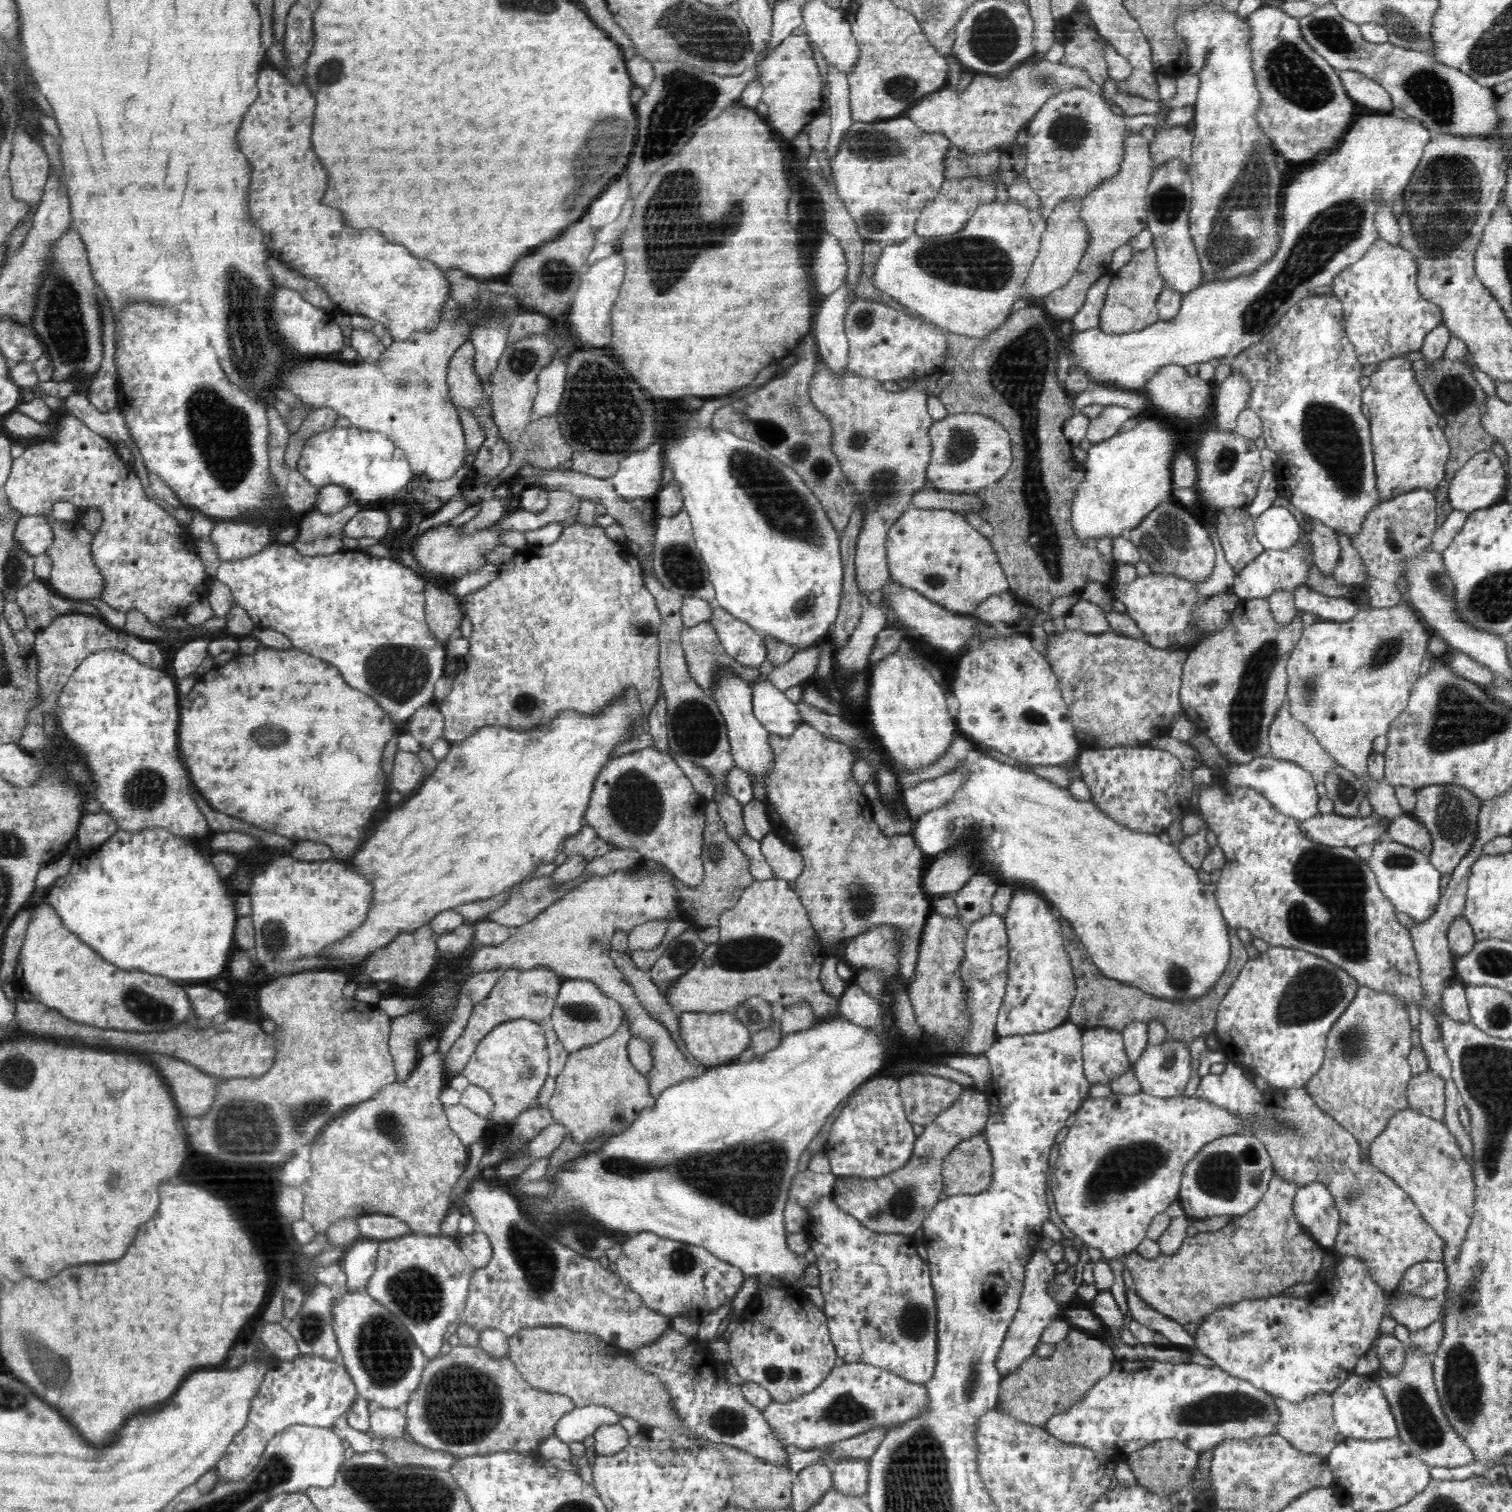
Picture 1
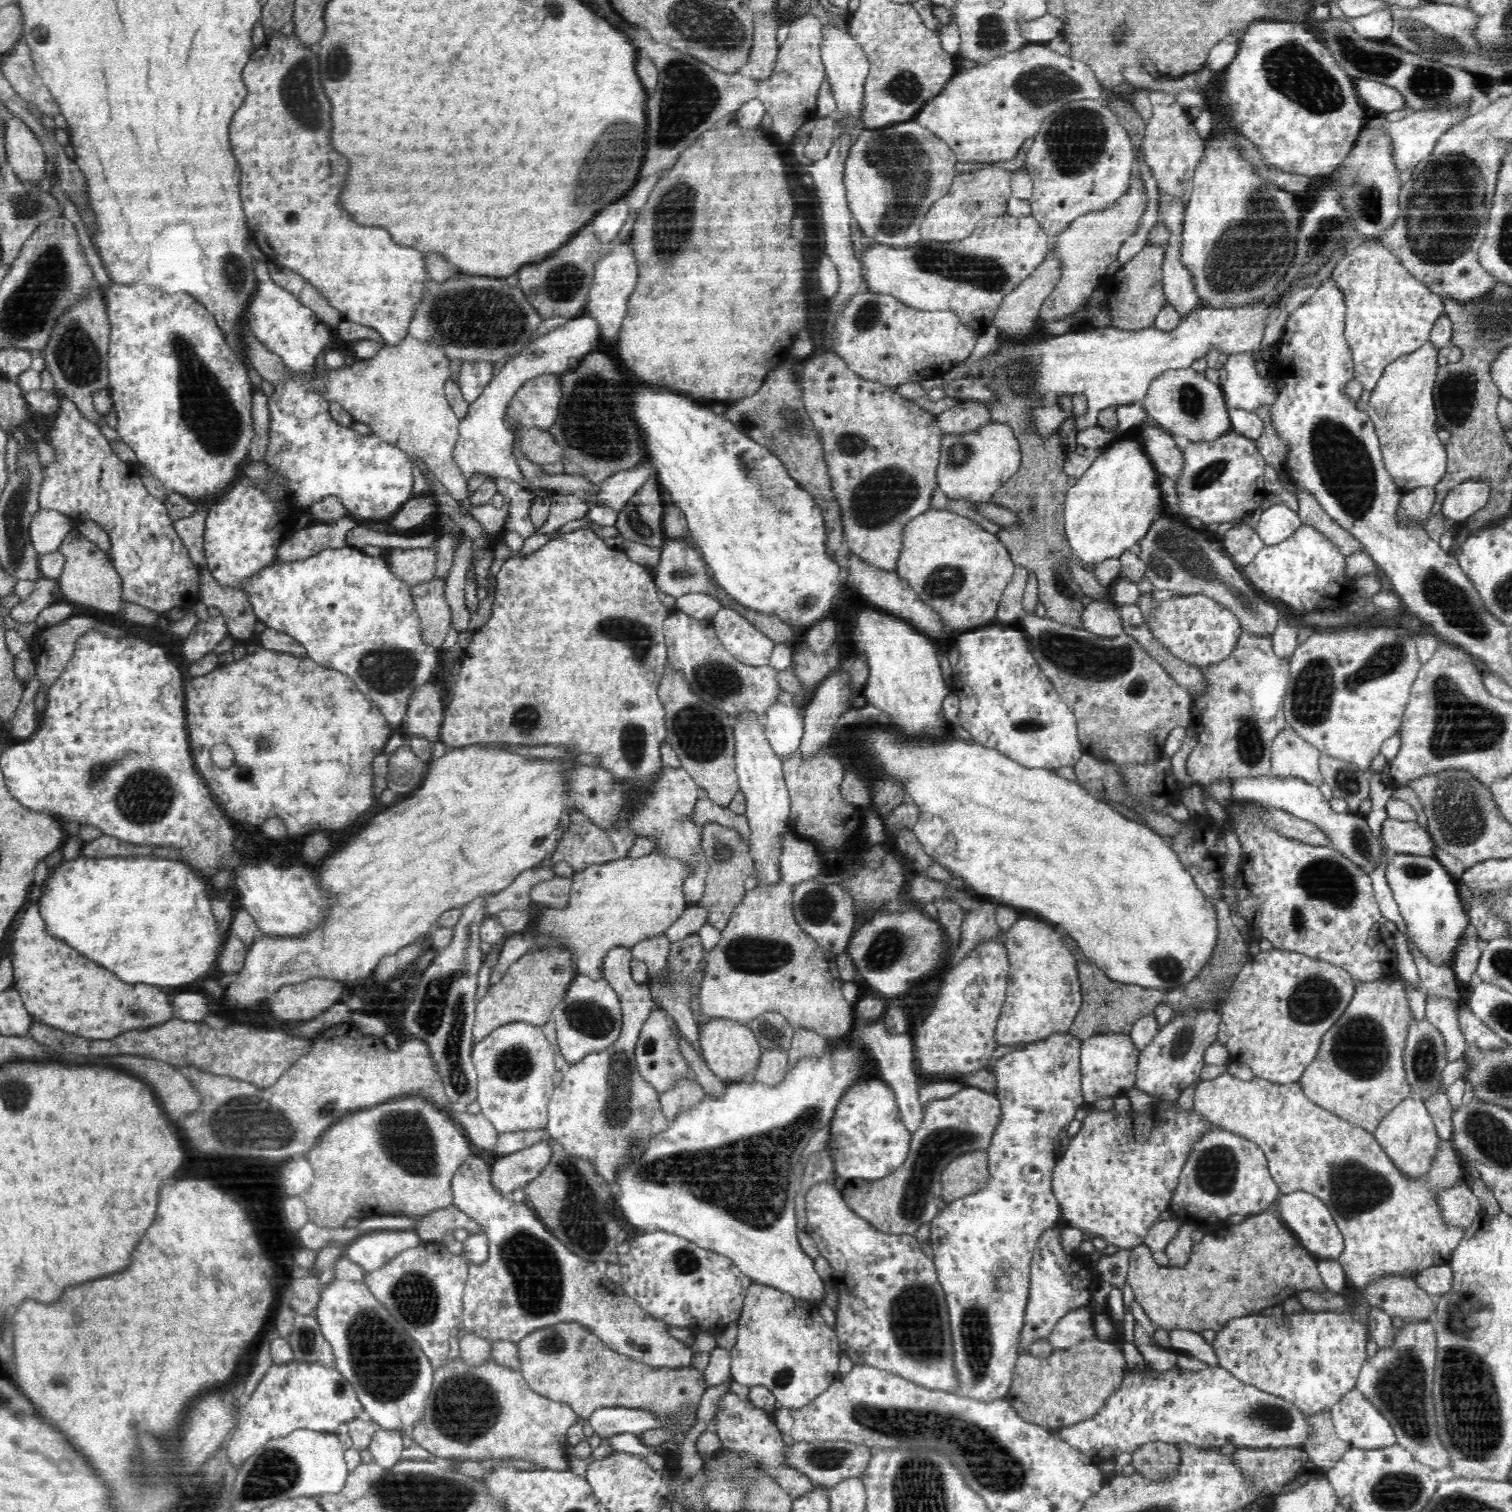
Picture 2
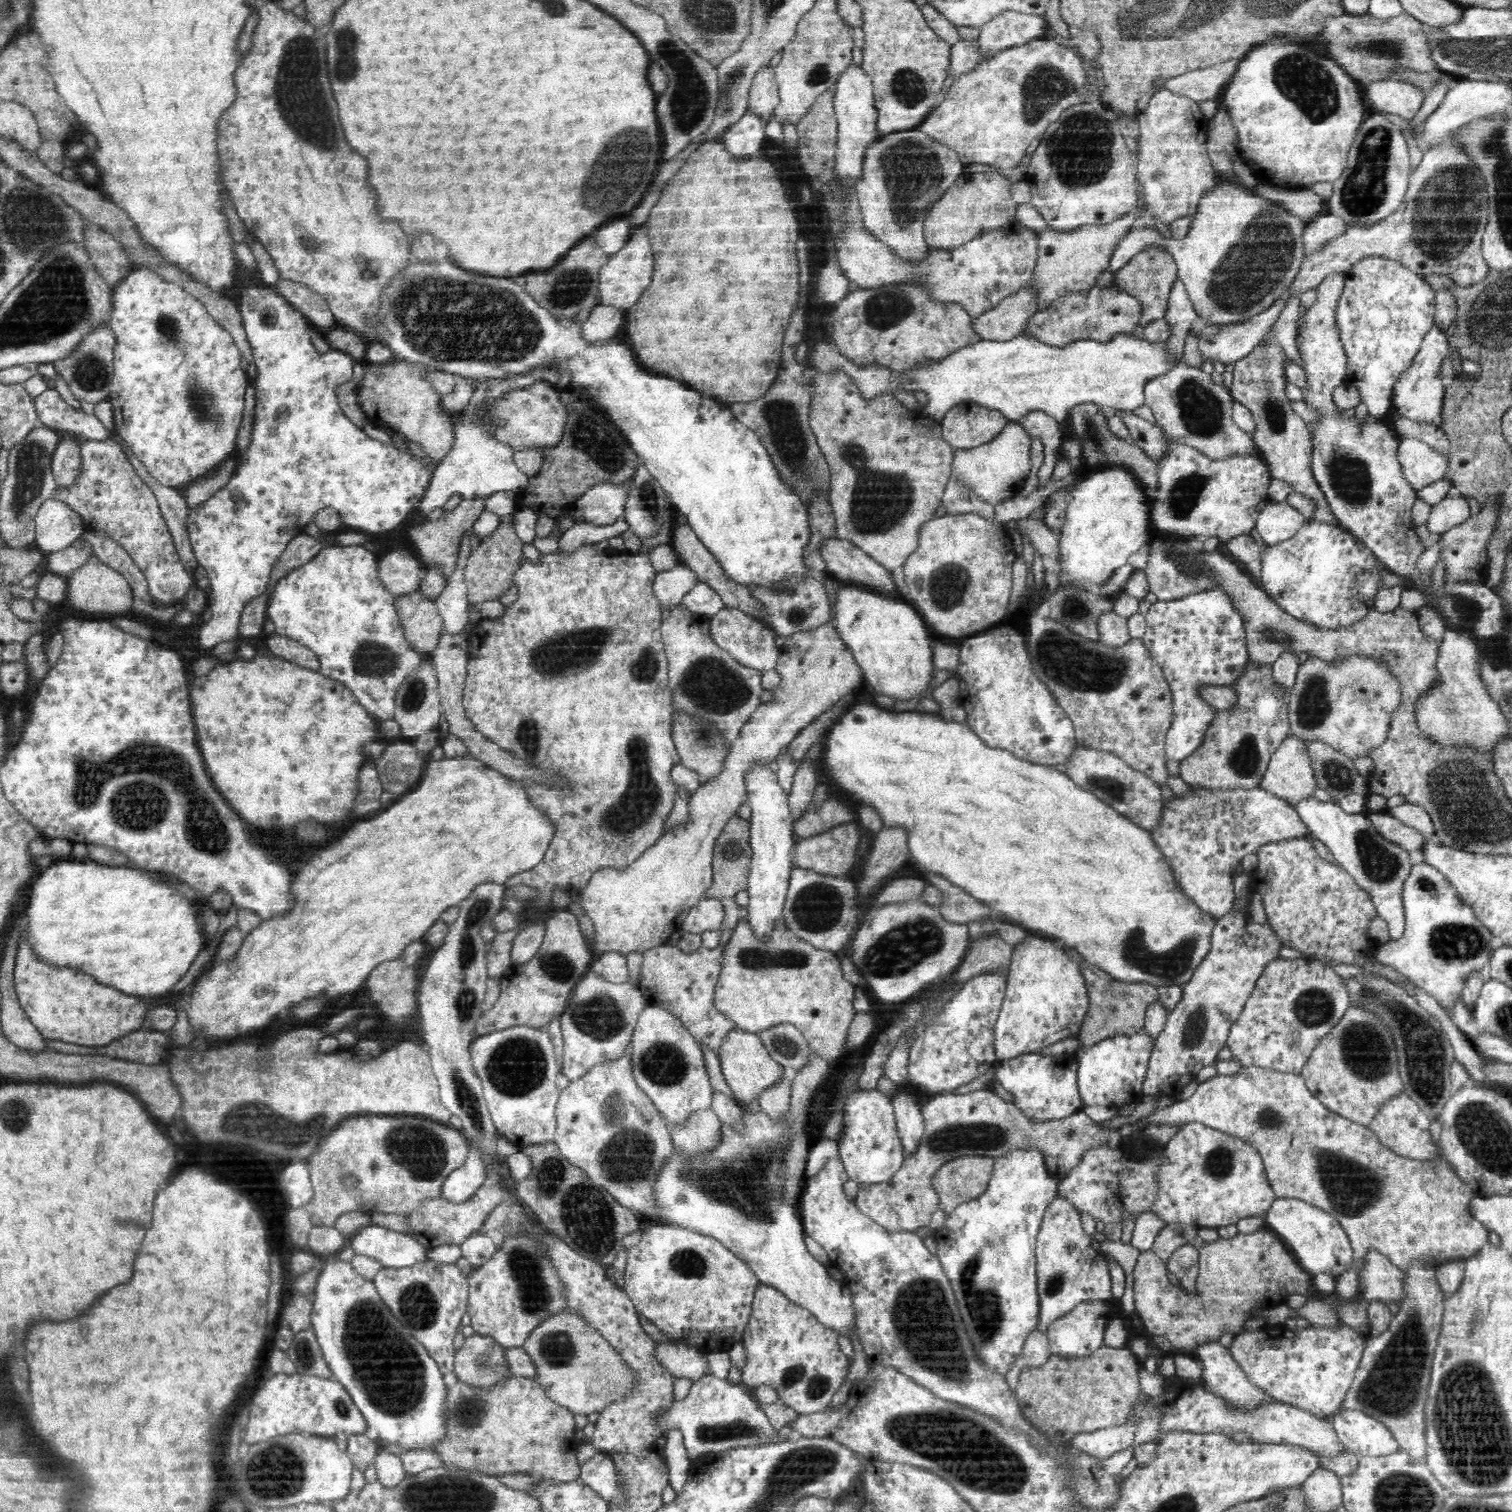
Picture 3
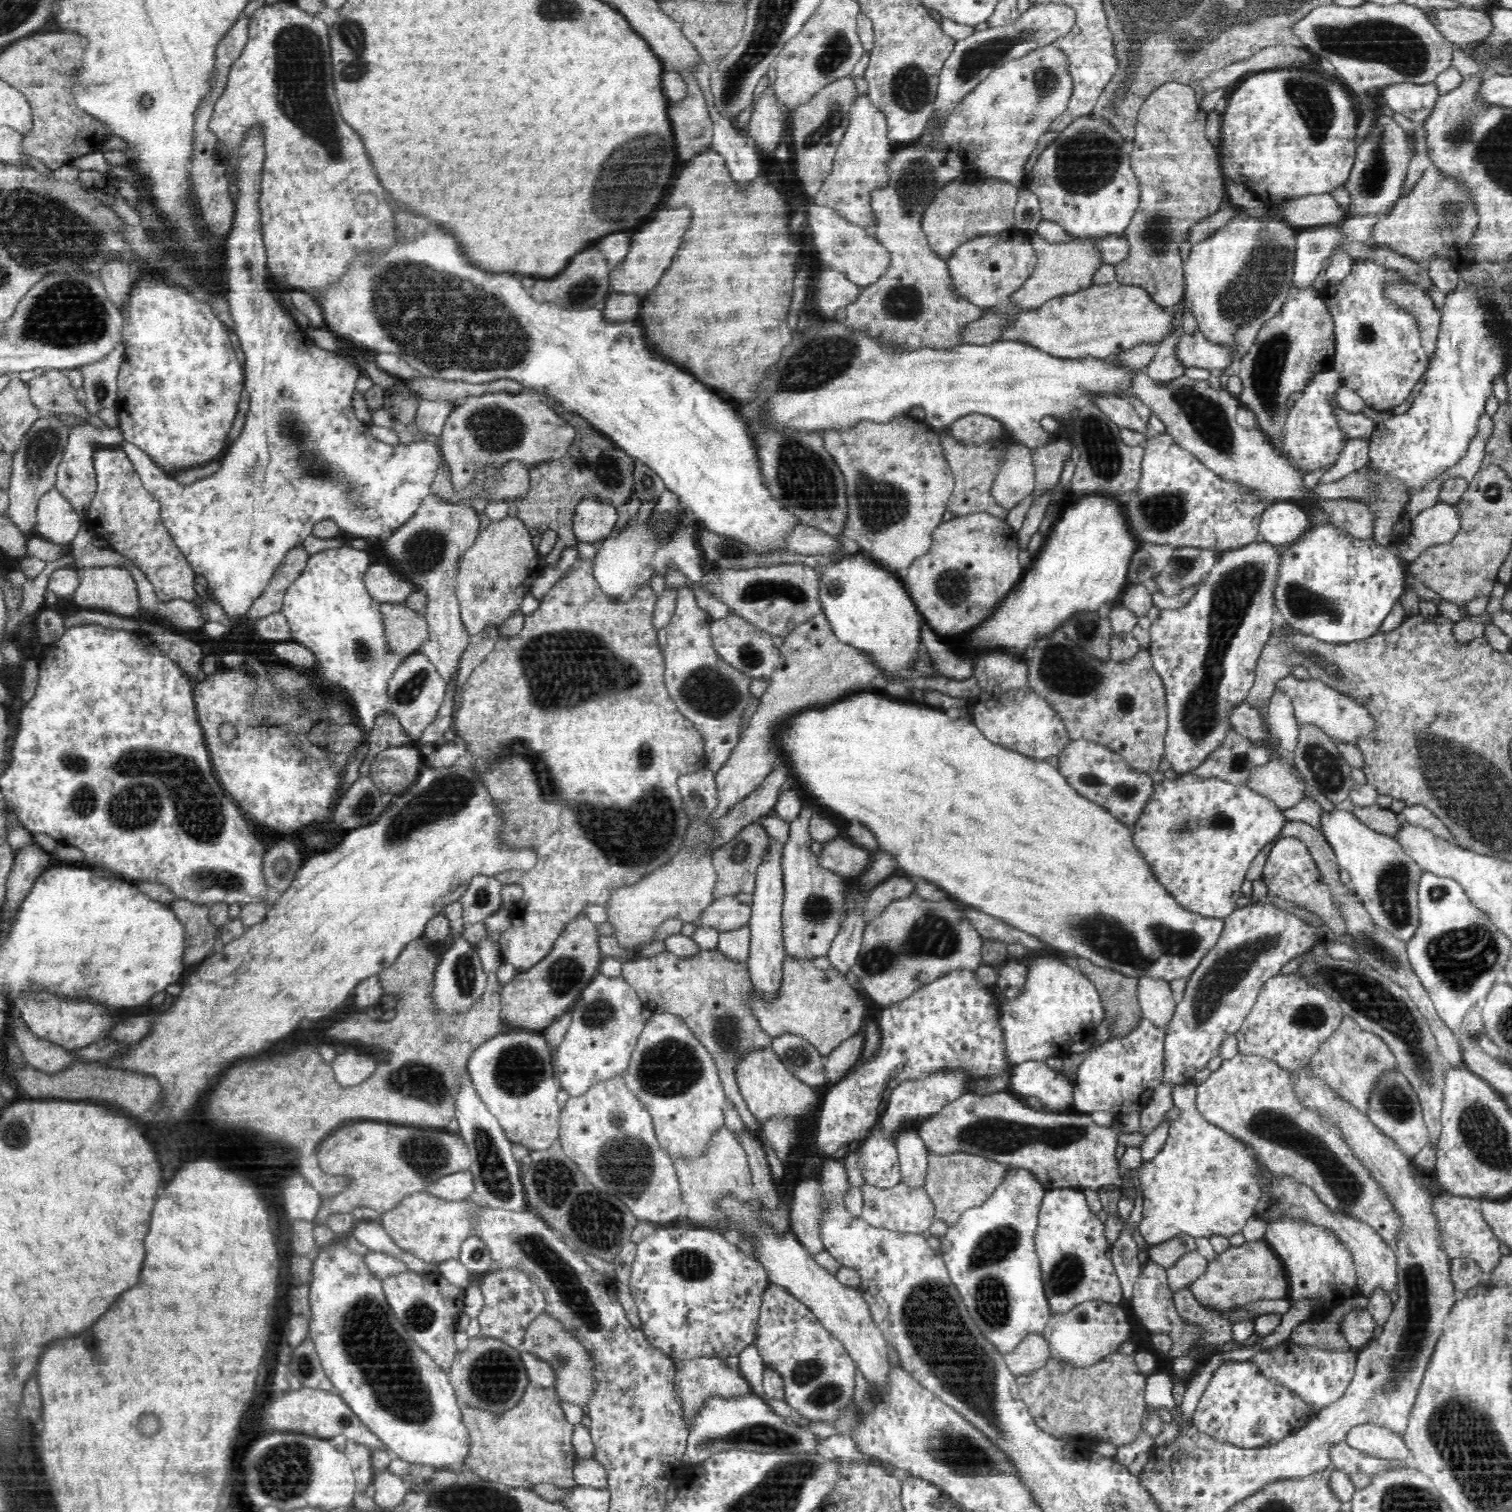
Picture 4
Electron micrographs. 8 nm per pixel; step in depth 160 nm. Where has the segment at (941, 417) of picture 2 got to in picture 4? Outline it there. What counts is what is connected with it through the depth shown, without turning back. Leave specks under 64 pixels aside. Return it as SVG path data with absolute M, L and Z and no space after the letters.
M964 415L947 427L956 440L964 444L984 444L995 440L1006 431L1002 421L986 415Z

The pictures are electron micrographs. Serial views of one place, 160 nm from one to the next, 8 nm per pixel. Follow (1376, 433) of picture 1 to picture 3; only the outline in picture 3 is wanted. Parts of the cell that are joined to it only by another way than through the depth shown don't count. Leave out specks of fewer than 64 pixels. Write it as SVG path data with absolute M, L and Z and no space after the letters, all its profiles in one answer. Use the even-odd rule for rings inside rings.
M1433 324L1432 328L1424 335L1420 350L1415 356L1414 366L1408 367L1407 371L1403 372L1402 378L1395 384L1394 406L1390 408L1390 411L1383 418L1380 418L1385 424L1388 424L1390 429L1394 430L1390 424L1396 418L1410 418L1410 420L1422 424L1422 422L1432 422L1440 414L1444 400L1444 388L1446 387L1445 379L1440 377L1440 366L1442 366L1442 361L1446 358L1446 354L1448 354L1448 339L1446 333L1439 326ZM1405 436L1399 440L1398 457L1404 479L1418 490L1443 479L1449 462L1427 443Z

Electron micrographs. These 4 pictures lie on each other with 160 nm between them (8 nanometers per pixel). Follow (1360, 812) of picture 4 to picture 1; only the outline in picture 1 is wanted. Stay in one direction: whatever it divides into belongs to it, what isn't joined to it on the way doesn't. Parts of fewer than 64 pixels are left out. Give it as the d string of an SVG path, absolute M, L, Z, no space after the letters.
M1411 814L1392 819L1387 832L1388 840L1412 847L1425 855L1432 852L1432 837L1428 829Z

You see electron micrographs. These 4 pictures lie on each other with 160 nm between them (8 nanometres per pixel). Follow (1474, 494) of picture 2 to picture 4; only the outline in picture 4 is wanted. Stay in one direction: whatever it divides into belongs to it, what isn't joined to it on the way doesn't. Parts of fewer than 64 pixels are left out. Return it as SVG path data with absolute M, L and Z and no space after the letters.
M1437 502L1432 508L1426 508L1418 514L1411 522L1411 532L1402 536L1402 544L1398 545L1398 554L1401 554L1400 561L1410 564L1428 549L1439 547L1440 544L1450 542L1460 531L1461 516L1458 516L1457 506L1448 503Z

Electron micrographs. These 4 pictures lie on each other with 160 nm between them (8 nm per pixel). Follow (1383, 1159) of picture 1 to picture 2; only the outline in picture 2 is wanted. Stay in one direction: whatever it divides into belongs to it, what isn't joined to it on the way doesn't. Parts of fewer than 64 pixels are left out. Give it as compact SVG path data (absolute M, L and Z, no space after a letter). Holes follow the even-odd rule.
M1412 1097L1400 1102L1390 1113L1385 1114L1374 1135L1376 1142L1391 1157L1394 1167L1412 1181L1420 1181L1427 1177L1436 1156L1438 1144L1442 1141L1426 1106L1422 1101ZM1463 1179L1456 1180L1452 1187L1439 1190L1436 1200L1442 1220L1448 1227L1467 1229L1484 1213L1480 1199Z

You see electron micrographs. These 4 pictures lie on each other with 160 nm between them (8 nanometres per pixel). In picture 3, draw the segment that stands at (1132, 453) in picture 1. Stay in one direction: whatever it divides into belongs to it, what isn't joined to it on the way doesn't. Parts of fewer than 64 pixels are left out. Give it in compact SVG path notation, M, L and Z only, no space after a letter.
M1122 465L1084 474L1074 485L1065 522L1058 534L1058 562L1062 556L1064 582L1084 588L1084 580L1090 580L1100 586L1116 568L1128 564L1134 553L1147 547L1151 543L1147 500L1139 481Z

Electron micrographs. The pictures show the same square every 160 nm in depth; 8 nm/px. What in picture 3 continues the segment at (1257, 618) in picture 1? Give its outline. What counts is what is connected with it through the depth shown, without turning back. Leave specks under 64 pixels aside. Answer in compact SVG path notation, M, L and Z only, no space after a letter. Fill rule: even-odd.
M1248 660L1246 674L1234 684L1238 700L1229 709L1215 709L1215 720L1203 743L1180 764L1179 777L1191 786L1209 789L1260 787L1271 756L1290 736L1288 722L1282 722L1284 687L1276 685L1270 666L1258 667ZM1284 724L1284 726L1276 726Z

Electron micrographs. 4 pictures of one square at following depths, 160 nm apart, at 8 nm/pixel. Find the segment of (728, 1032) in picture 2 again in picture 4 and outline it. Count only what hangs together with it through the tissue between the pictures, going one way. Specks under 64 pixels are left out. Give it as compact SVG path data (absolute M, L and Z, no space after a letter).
M768 1048L768 1052L748 1051L748 1056L744 1055L744 1060L740 1062L740 1072L735 1076L740 1076L740 1095L748 1106L748 1111L752 1113L762 1124L774 1114L786 1114L794 1122L804 1120L818 1104L818 1096L812 1090L812 1086L796 1078L778 1058L778 1055Z

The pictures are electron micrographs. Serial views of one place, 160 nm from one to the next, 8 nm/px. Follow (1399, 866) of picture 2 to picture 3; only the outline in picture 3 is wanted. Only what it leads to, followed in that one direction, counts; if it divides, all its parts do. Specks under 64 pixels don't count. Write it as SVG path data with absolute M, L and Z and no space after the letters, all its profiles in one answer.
M1426 863L1414 864L1403 884L1405 932L1393 944L1380 944L1375 959L1392 966L1420 989L1426 990L1445 1010L1452 1010L1462 998L1463 988L1472 973L1487 970L1491 963L1489 928L1480 922L1473 908L1459 896L1452 883Z

